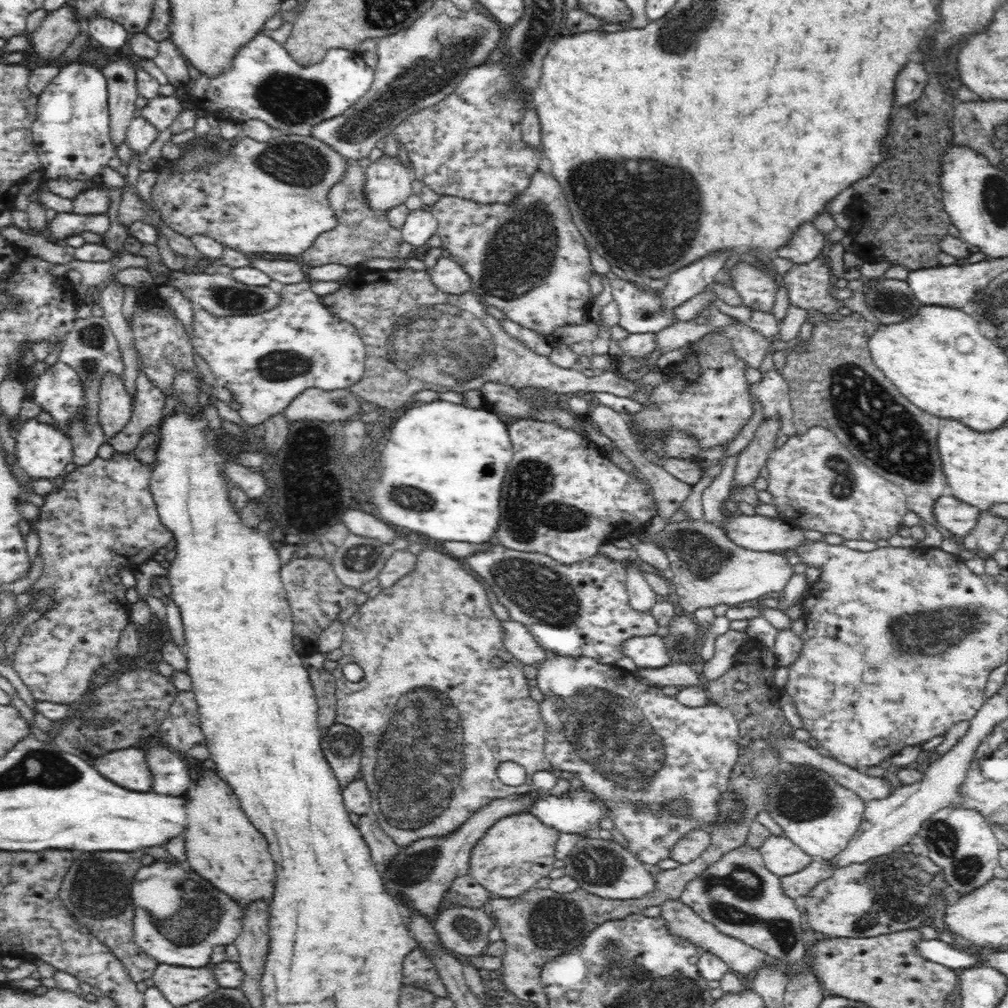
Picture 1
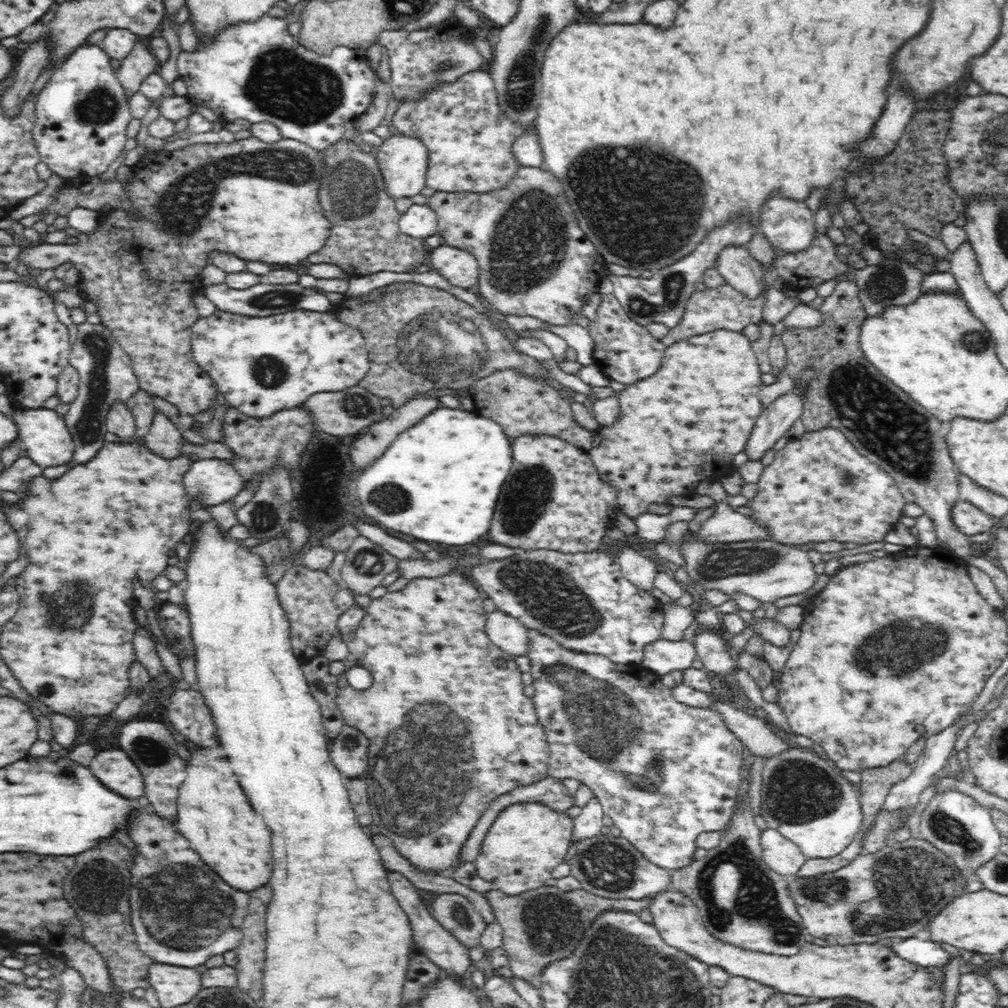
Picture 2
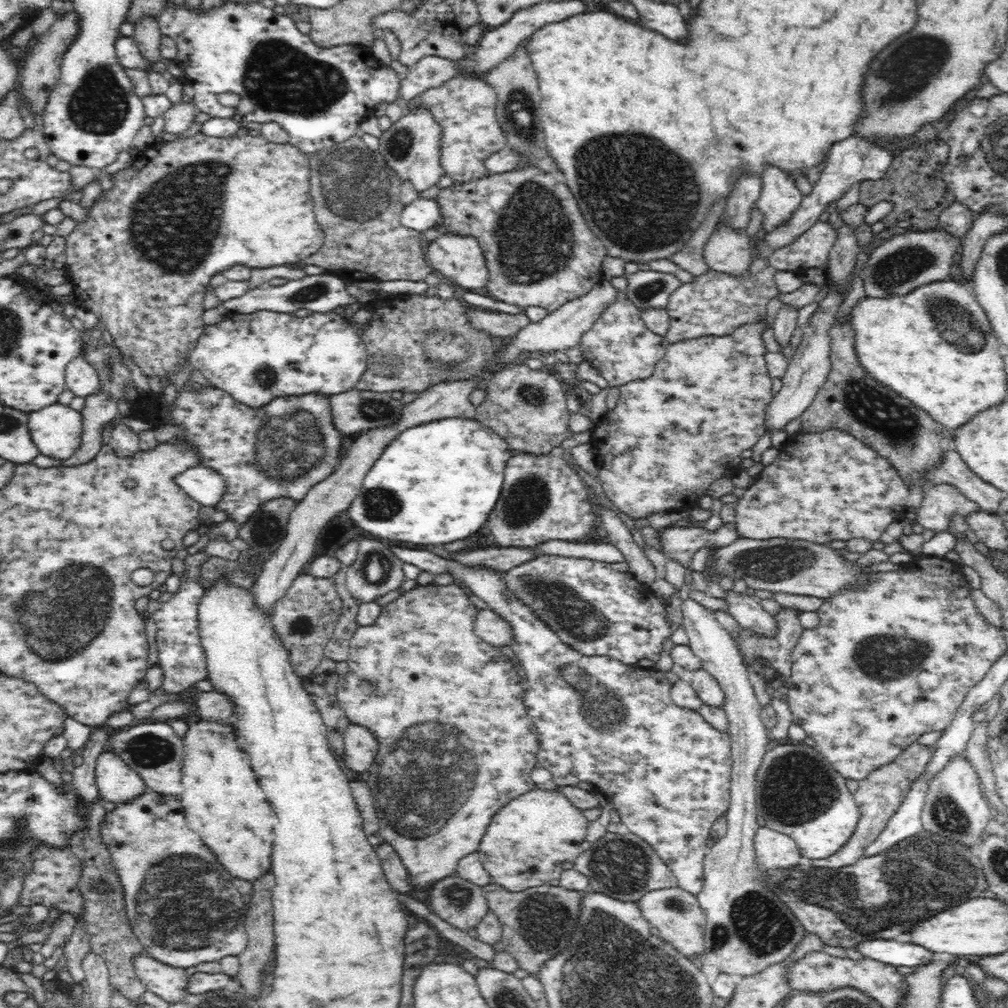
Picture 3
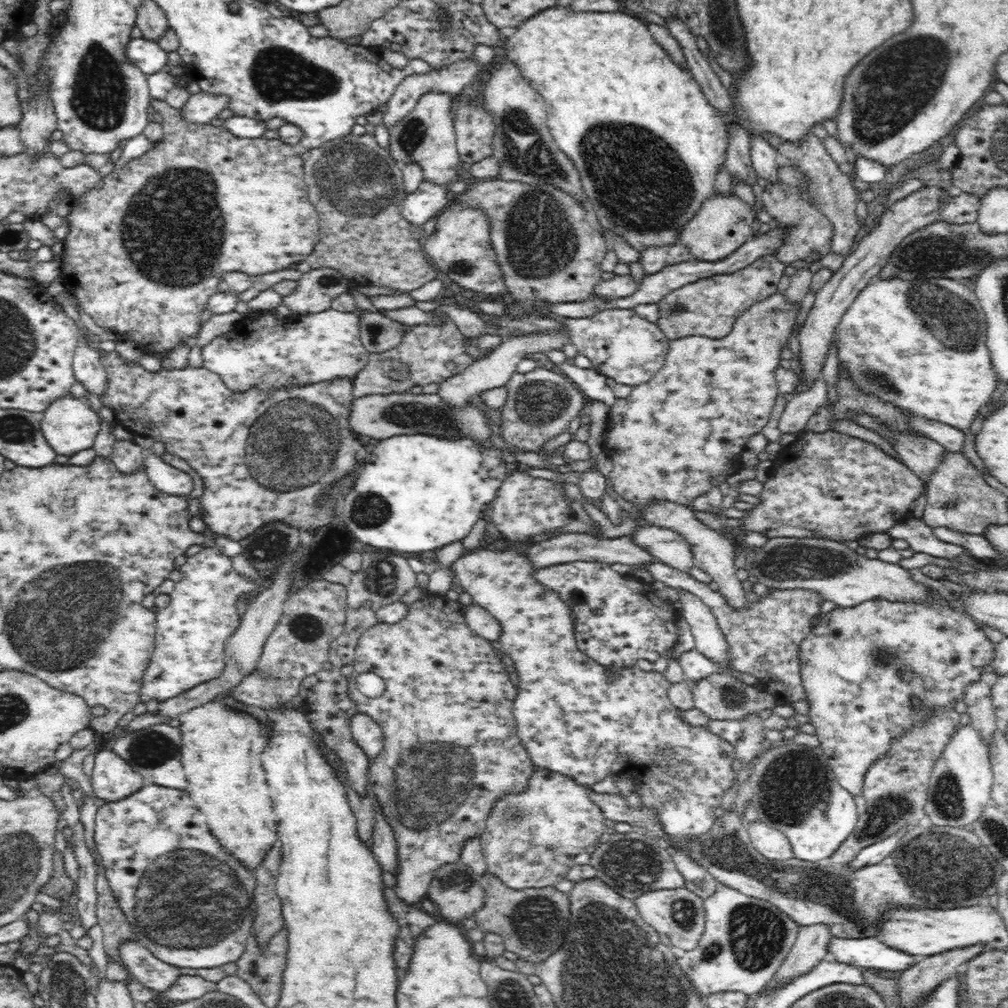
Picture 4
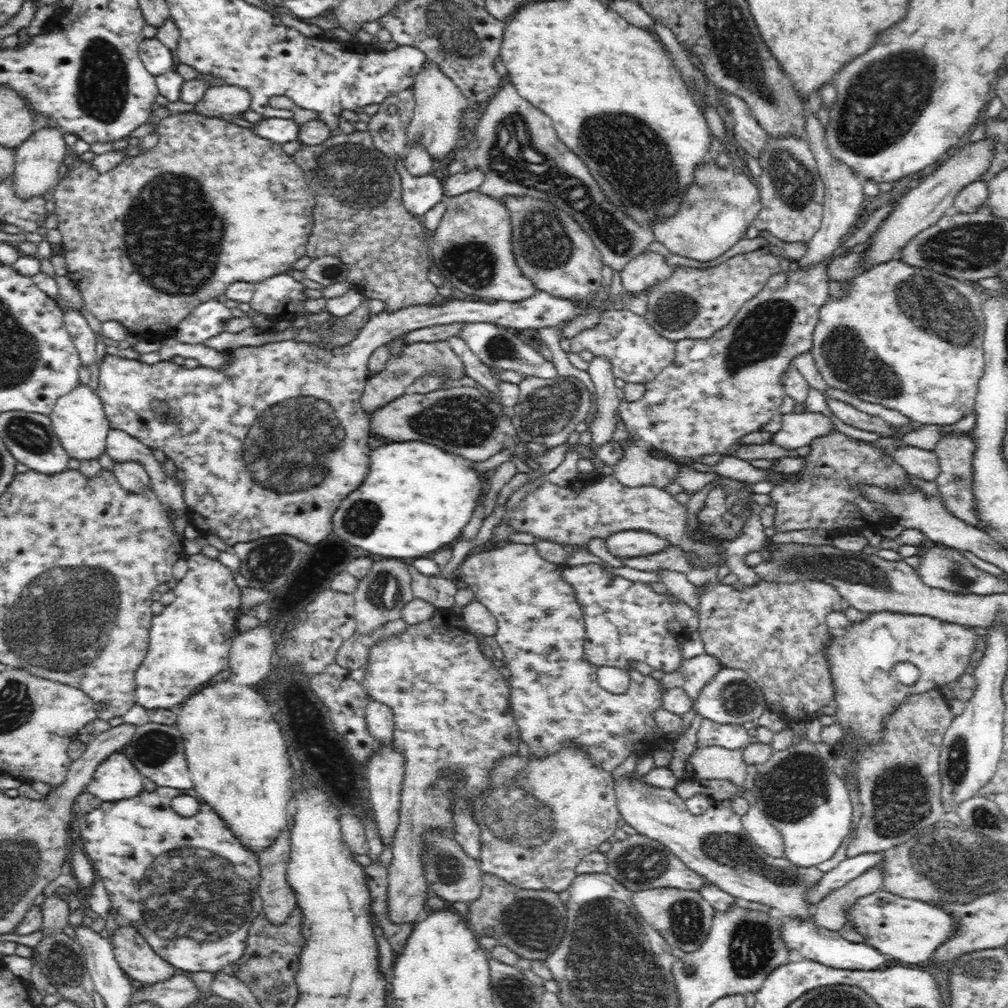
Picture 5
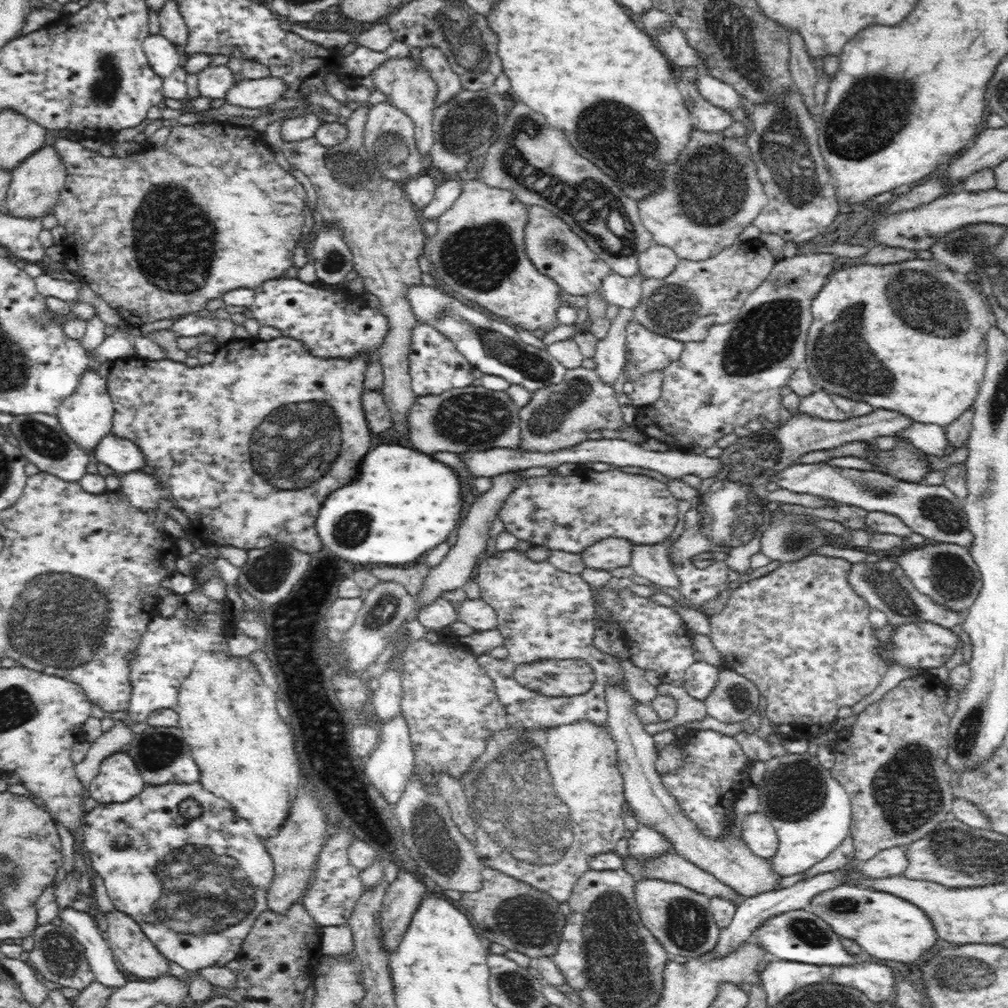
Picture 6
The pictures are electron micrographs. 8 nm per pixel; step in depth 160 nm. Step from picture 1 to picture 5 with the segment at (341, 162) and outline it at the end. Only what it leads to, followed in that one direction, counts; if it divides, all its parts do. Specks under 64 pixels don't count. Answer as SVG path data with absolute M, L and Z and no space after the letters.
M182 112L159 120L156 129L158 144L151 152L128 156L106 172L98 172L90 162L80 161L78 155L70 154L75 162L71 167L63 167L62 178L53 188L52 199L56 203L53 215L58 219L57 228L62 234L61 246L64 247L67 262L66 276L82 292L85 308L100 322L120 322L132 335L164 340L173 333L178 322L182 322L200 304L216 299L229 284L238 281L257 283L277 274L289 273L292 264L307 254L306 246L314 224L315 194L306 182L302 169L298 168L292 156L282 150L280 144L260 138L251 129L231 123L227 118L206 118L193 112Z

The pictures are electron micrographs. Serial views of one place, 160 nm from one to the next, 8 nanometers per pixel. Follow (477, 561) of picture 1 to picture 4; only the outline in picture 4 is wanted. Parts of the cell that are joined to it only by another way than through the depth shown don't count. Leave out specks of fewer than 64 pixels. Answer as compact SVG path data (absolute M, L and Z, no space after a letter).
M584 561L540 568L534 579L558 593L564 605L574 612L577 647L599 665L620 669L635 665L640 658L656 662L676 644L675 622L680 613L656 594L652 584L614 572L606 563Z

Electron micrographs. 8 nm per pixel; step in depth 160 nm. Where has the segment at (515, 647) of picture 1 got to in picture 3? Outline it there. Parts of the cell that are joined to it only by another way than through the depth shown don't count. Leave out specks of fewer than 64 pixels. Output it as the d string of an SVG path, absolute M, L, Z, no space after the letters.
M492 609L477 610L474 624L475 634L495 647L509 646L513 638L510 624Z

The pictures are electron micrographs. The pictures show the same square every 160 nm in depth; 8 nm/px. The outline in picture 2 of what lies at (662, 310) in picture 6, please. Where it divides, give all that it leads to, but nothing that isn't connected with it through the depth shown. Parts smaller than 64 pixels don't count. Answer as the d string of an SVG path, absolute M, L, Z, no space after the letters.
M728 283L716 288L706 288L704 291L695 291L688 302L686 310L682 314L682 320L678 326L671 328L668 333L668 342L681 341L696 335L706 334L713 330L726 329L734 332L742 332L742 329L748 324L759 324L763 317L763 308L765 305L765 294L768 288L764 284L764 290L758 298L746 298Z

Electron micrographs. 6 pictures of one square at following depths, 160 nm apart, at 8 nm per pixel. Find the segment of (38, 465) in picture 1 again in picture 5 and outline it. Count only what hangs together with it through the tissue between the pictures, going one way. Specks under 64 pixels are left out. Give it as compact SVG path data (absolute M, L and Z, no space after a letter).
M79 384L58 398L49 417L62 448L71 458L97 459L105 451L106 437L111 426L100 397L87 384Z

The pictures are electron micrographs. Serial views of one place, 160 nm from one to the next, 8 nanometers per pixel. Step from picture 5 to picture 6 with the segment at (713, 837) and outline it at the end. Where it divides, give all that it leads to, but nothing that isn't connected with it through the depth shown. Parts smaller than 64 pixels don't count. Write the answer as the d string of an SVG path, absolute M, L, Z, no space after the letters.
M623 679L617 684L609 684L605 696L607 726L617 748L625 801L628 803L628 808L634 812L636 820L658 831L660 835L664 835L681 857L713 874L720 882L730 886L743 898L770 892L770 890L780 890L778 884L782 877L774 873L769 859L756 856L746 845L746 841L736 838L732 832L722 834L722 838L718 840L711 840L703 834L702 830L699 830L698 825L686 817L686 813L682 813L678 801L670 795L662 783L661 774L656 767L659 753L657 753L652 735L644 730L642 722L639 721L635 709L637 702L630 695L626 680Z

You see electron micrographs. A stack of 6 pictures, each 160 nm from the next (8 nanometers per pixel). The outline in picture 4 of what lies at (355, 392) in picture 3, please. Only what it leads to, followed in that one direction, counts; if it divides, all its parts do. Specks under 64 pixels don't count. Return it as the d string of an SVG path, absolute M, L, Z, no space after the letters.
M408 392L354 397L350 425L358 435L365 434L380 441L401 434L430 434L448 437L448 439L472 437L474 443L478 443L482 449L489 449L493 446L490 439L492 431L480 413L480 409L470 402L460 408L452 406L444 402L438 393L410 394Z

